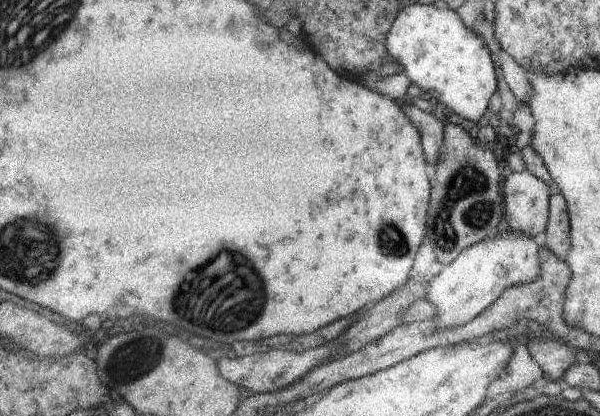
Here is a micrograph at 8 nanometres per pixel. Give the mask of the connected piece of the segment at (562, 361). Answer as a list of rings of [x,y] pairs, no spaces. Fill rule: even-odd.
[[[530,336],[526,340],[526,348],[532,362],[540,368],[548,381],[558,381],[564,370],[575,362],[575,349],[557,340]]]

